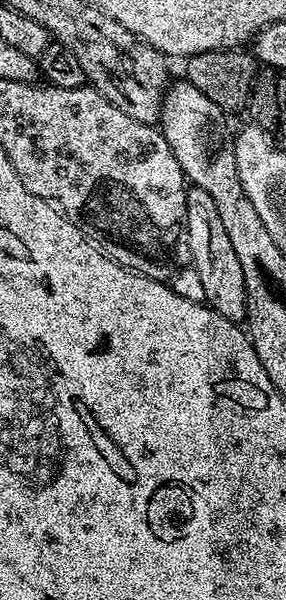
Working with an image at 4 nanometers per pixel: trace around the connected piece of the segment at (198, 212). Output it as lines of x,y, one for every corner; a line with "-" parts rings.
188,187
186,197
185,224
188,228
188,244
192,254
191,266
196,268
198,277
202,277
202,289
206,289
206,303
222,317
240,321
247,316
246,285
242,277
242,265
238,265
238,256
230,245
230,236
222,225
218,208
206,189

